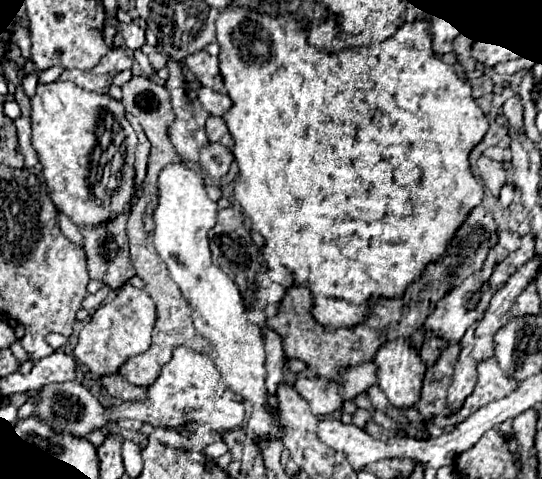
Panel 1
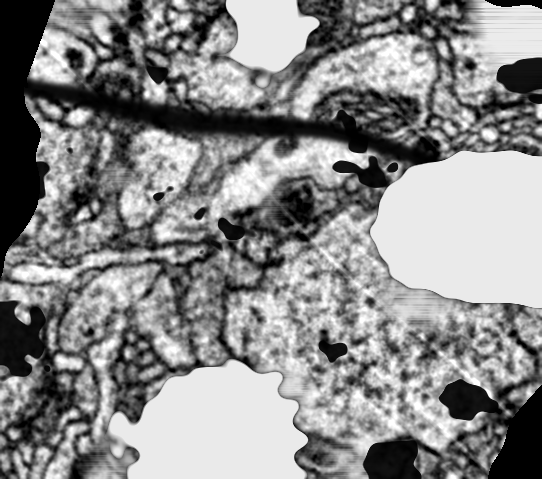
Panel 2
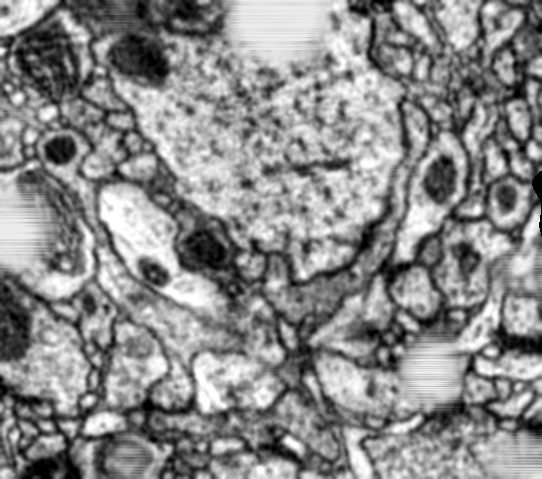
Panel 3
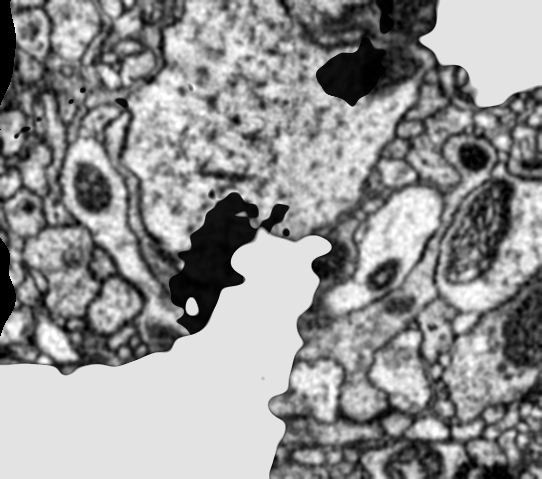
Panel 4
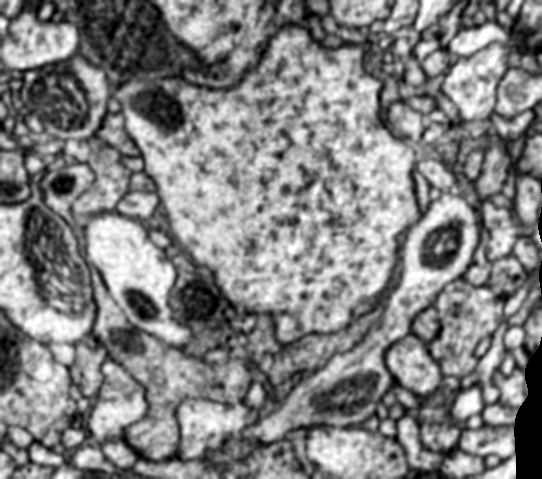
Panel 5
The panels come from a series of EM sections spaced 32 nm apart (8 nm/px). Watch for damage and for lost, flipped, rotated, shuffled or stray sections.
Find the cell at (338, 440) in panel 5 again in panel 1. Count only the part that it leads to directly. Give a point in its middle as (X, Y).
(324, 466)

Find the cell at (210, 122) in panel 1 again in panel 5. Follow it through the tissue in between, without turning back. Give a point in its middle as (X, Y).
(140, 182)

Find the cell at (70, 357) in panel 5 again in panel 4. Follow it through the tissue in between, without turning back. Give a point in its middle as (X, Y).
(461, 324)

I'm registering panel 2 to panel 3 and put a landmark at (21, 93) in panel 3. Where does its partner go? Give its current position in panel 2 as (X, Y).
(493, 138)

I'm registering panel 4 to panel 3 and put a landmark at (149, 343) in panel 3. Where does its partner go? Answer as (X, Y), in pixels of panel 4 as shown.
(386, 351)

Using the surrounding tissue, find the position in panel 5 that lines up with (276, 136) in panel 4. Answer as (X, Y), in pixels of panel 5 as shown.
(261, 179)

